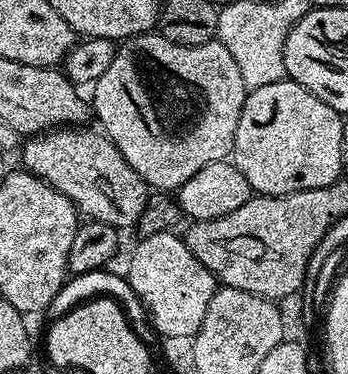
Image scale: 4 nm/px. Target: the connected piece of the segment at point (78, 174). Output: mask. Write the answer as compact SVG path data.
M54 128L44 134L30 137L26 141L29 143L25 147L24 145L20 147L20 165L36 178L41 178L47 184L51 184L51 188L63 192L63 196L67 196L67 200L71 200L86 219L111 224L118 228L136 227L149 199L150 187L146 186L143 179L138 176L135 168L131 168L131 164L123 160L123 156L110 138L106 138L104 133L96 129L95 131L85 129L89 128Z

